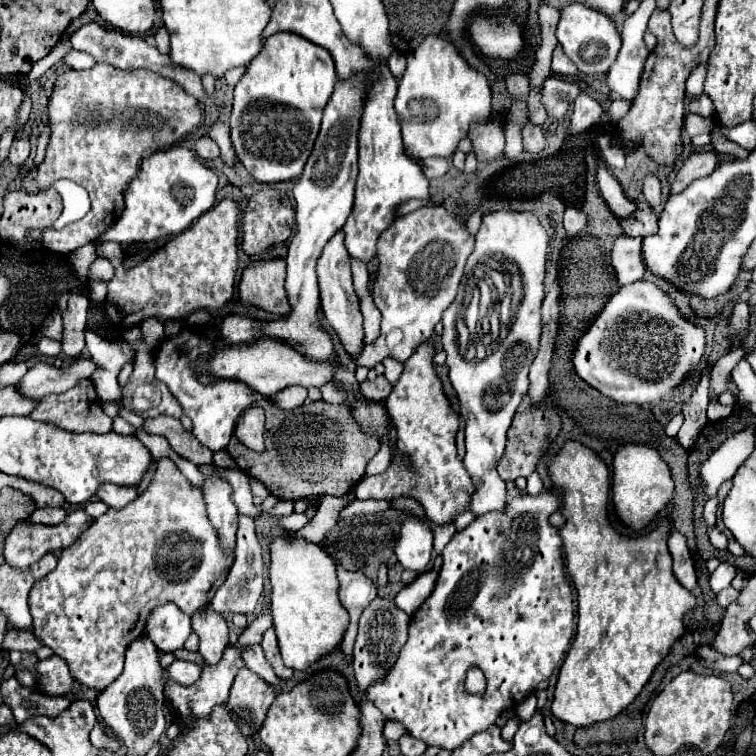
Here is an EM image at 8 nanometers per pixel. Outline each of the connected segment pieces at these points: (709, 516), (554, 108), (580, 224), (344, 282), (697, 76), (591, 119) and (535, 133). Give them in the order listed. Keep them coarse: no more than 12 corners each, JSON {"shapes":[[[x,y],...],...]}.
{"shapes":[[[708,499],[704,505],[704,521],[708,527],[716,523],[718,501]],[[548,77],[540,101],[560,121],[580,93],[576,83]],[[576,207],[566,209],[564,227],[568,237],[576,237],[588,223]],[[344,231],[318,259],[322,311],[346,353],[364,345]],[[706,63],[696,67],[686,81],[688,99],[700,97]],[[588,93],[574,101],[570,131],[598,123],[602,107]],[[526,123],[524,151],[538,153],[546,145],[542,127]]]}

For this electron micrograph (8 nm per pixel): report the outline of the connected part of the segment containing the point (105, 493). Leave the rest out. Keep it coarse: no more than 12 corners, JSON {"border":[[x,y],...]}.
{"border":[[102,483],[96,497],[122,509],[138,495],[136,487]]}

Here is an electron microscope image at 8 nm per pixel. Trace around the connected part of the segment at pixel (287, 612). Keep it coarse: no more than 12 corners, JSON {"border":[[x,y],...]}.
{"border":[[270,541],[270,613],[284,665],[342,643],[336,565],[316,543]]}

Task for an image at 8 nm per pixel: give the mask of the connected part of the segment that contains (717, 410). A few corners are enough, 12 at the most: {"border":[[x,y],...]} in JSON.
{"border":[[709,403],[707,418],[711,422],[721,421],[734,410],[735,404],[724,406]]}

